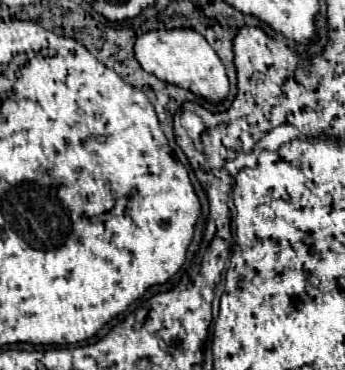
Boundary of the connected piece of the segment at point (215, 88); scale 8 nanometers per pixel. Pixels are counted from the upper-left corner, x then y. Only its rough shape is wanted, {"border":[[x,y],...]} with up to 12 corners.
{"border":[[190,27],[146,31],[134,53],[144,71],[214,103],[228,77]]}

